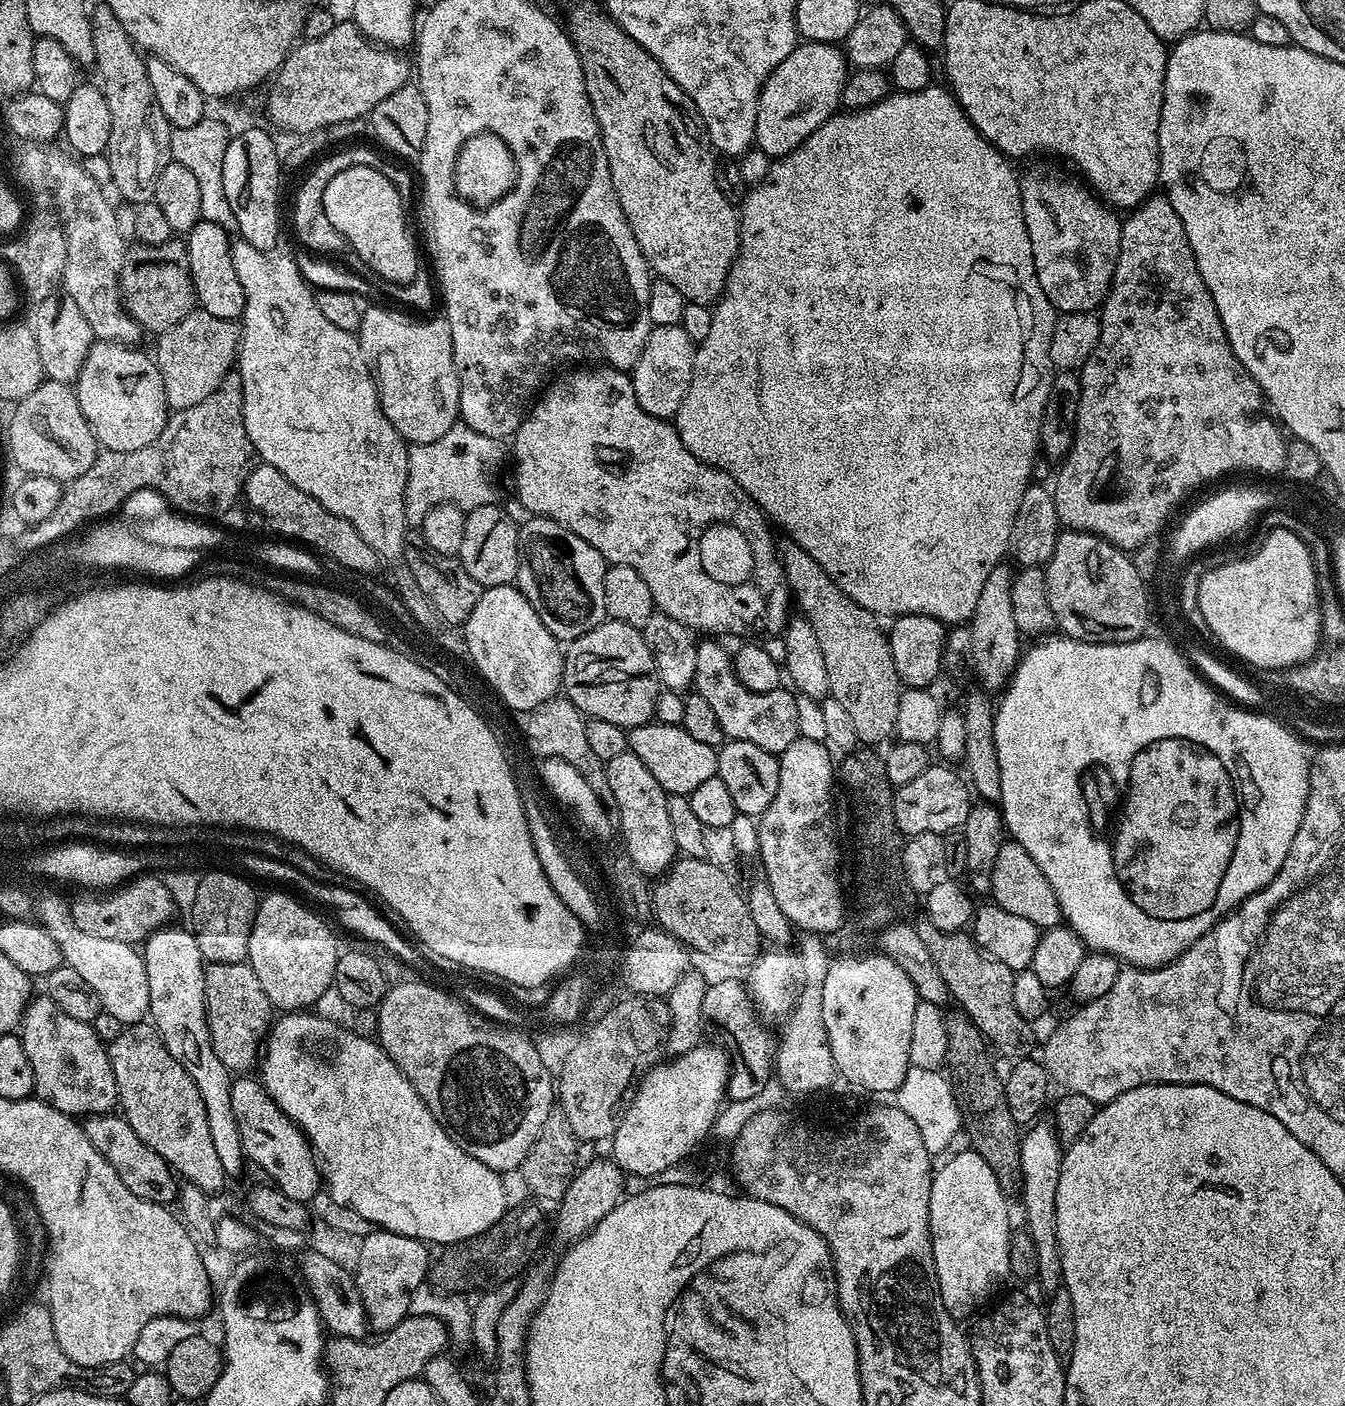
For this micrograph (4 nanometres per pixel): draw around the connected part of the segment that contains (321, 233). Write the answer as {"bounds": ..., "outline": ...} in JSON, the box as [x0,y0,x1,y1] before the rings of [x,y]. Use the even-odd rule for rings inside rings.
{"bounds":[292,146,414,258],"outline":[[[344,146],[339,150],[329,151],[327,155],[317,159],[311,165],[311,168],[313,167],[312,173],[301,182],[300,189],[296,192],[296,201],[292,204],[292,224],[296,227],[297,238],[304,243],[302,244],[303,247],[310,253],[323,254],[328,258],[339,257],[342,252],[342,241],[338,230],[334,230],[334,226],[330,226],[330,218],[326,218],[326,210],[324,209],[324,195],[326,194],[326,186],[330,186],[330,178],[335,178],[336,175],[342,174],[342,170],[350,170],[354,166],[370,166],[382,174],[388,172],[386,178],[390,178],[390,182],[394,182],[394,186],[400,184],[397,188],[400,197],[408,198],[412,192],[412,184],[414,188],[413,173],[411,176],[406,169],[399,168],[395,164],[396,162],[391,159],[388,159],[389,161],[383,160],[372,148],[348,147],[352,146]],[[340,150],[341,152],[336,152]]]}

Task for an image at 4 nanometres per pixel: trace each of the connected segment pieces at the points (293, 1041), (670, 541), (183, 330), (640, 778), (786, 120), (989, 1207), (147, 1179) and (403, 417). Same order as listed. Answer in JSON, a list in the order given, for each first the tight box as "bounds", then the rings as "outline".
[{"bounds":[258,1010,510,1246],"outline":[[[312,1010],[290,1012],[281,1015],[273,1023],[262,1045],[262,1059],[258,1064],[258,1072],[261,1074],[259,1073],[258,1079],[263,1084],[266,1094],[270,1094],[276,1105],[304,1131],[308,1143],[312,1145],[312,1151],[318,1157],[323,1183],[328,1193],[333,1196],[334,1202],[340,1203],[343,1209],[357,1211],[363,1218],[369,1219],[377,1229],[422,1240],[432,1246],[457,1244],[466,1238],[474,1238],[490,1230],[490,1226],[497,1224],[510,1208],[508,1192],[500,1181],[503,1180],[501,1173],[490,1170],[490,1166],[482,1166],[478,1158],[470,1158],[470,1154],[466,1154],[462,1146],[458,1146],[450,1139],[443,1126],[434,1118],[434,1114],[430,1114],[426,1102],[422,1102],[418,1090],[414,1090],[406,1074],[398,1070],[398,1066],[386,1055],[375,1039],[367,1040],[366,1037],[359,1036],[358,1033],[351,1032],[350,1029],[343,1028],[342,1025],[335,1024],[324,1016],[315,1016],[314,1013]]]},{"bounds":[516,366,790,638],"outline":[[[584,366],[581,372],[572,372],[564,376],[552,389],[549,387],[533,403],[529,413],[520,424],[516,432],[516,496],[524,503],[524,508],[532,516],[545,516],[547,520],[556,520],[566,530],[578,534],[598,554],[604,556],[609,565],[621,564],[622,566],[634,566],[638,574],[642,574],[642,582],[650,586],[652,603],[661,613],[676,619],[679,624],[695,630],[700,634],[715,634],[717,637],[744,636],[740,638],[767,638],[779,636],[785,631],[790,619],[790,593],[788,580],[784,577],[784,567],[780,561],[777,541],[772,541],[772,532],[768,529],[769,521],[766,519],[759,506],[749,498],[746,490],[730,478],[720,468],[711,468],[703,464],[690,450],[682,446],[682,438],[676,433],[675,427],[667,419],[646,414],[642,406],[638,406],[638,398],[634,394],[631,375],[627,371],[607,366]]]},{"bounds":[154,310,240,409],"outline":[[[194,310],[170,330],[159,333],[154,359],[162,374],[169,409],[196,407],[207,395],[214,394],[228,372],[233,371],[240,351],[237,321],[214,318],[214,314]]]},{"bounds":[606,752,677,878],"outline":[[[623,752],[618,754],[618,758],[610,758],[606,761],[608,769],[608,785],[612,791],[611,803],[614,805],[614,811],[620,817],[619,835],[624,840],[626,854],[631,857],[638,870],[642,870],[645,876],[649,878],[659,877],[667,872],[673,860],[677,859],[676,843],[674,842],[674,833],[670,826],[670,813],[666,811],[666,802],[669,793],[665,792],[662,786],[658,786],[658,778],[646,770],[642,758],[638,758],[632,752]]]},{"bounds":[755,42,850,158],"outline":[[[811,42],[797,43],[796,48],[766,78],[766,82],[760,91],[760,101],[758,102],[758,114],[756,115],[756,138],[755,147],[764,151],[768,157],[779,158],[789,156],[798,146],[802,146],[822,126],[831,118],[837,115],[841,107],[840,99],[845,82],[850,75],[850,65],[843,51],[839,52],[836,44],[813,44]]]},{"bounds":[930,1150,1014,1322],"outline":[[[971,1150],[958,1152],[947,1158],[949,1160],[941,1168],[939,1165],[935,1169],[930,1190],[932,1253],[942,1306],[946,1306],[946,1310],[956,1321],[964,1322],[971,1312],[979,1313],[985,1307],[983,1304],[991,1298],[992,1291],[1004,1279],[1009,1279],[1010,1238],[1014,1225],[1008,1221],[1008,1204],[1004,1201],[1006,1189],[998,1182],[994,1170],[986,1166],[986,1158]]]},{"bounds":[83,1114,178,1205],"outline":[[[105,1114],[103,1116],[89,1116],[83,1121],[86,1138],[114,1166],[118,1178],[122,1178],[122,1186],[130,1190],[130,1194],[138,1194],[138,1198],[146,1198],[146,1202],[155,1204],[171,1205],[177,1199],[178,1177],[168,1163],[161,1158],[157,1152],[150,1150],[134,1134],[134,1130],[129,1126],[127,1120],[120,1114]]]},{"bounds":[358,307,460,445],"outline":[[[365,307],[358,331],[360,349],[376,383],[380,405],[386,418],[390,418],[390,426],[409,445],[438,442],[460,420],[460,369],[452,353],[452,331],[443,318],[415,320],[407,316],[407,311],[395,312],[395,307],[386,307],[390,308]]]}]

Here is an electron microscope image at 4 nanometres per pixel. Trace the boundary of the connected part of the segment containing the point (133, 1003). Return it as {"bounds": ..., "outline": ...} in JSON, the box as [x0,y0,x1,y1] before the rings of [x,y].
{"bounds":[35,892,150,1026],"outline":[[[44,892],[35,897],[35,919],[58,942],[63,963],[84,979],[94,994],[98,994],[103,1011],[114,1014],[125,1026],[139,1024],[148,1016],[150,986],[146,978],[143,955],[133,945],[114,942],[114,938],[94,938],[74,926],[71,903],[56,892]]]}

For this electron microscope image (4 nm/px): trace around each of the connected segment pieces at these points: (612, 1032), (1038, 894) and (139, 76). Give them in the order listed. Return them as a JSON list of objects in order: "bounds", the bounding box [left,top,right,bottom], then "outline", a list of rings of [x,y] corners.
[{"bounds":[563,994,672,1141],"outline":[[[639,994],[628,998],[632,1004],[624,1002],[624,1008],[616,1004],[616,1012],[583,1039],[564,1066],[563,1098],[568,1108],[564,1120],[570,1122],[577,1141],[607,1141],[615,1134],[638,1077],[649,1067],[651,1056],[665,1047],[672,1018],[667,999]]]},{"bounds":[990,839,1062,930],"outline":[[[1005,839],[1003,846],[998,850],[998,858],[994,858],[990,875],[991,899],[1007,914],[1026,918],[1040,930],[1055,928],[1061,923],[1062,917],[1054,886],[1050,886],[1046,874],[1038,870],[1038,862],[1034,862],[1034,858],[1030,858],[1030,854],[1026,854],[1026,850],[1022,850],[1022,846],[1016,840]]]},{"bounds":[90,2,173,206],"outline":[[[100,2],[97,8],[91,9],[90,15],[96,54],[94,68],[100,74],[98,87],[104,92],[106,106],[110,106],[110,142],[106,155],[110,162],[111,187],[117,188],[127,203],[137,206],[155,197],[158,174],[162,174],[171,157],[173,127],[166,114],[162,114],[162,106],[156,104],[141,49],[128,37],[122,22],[114,18],[114,10]]]}]

